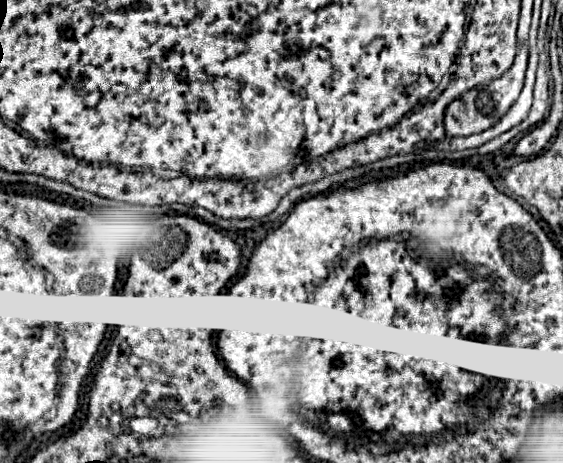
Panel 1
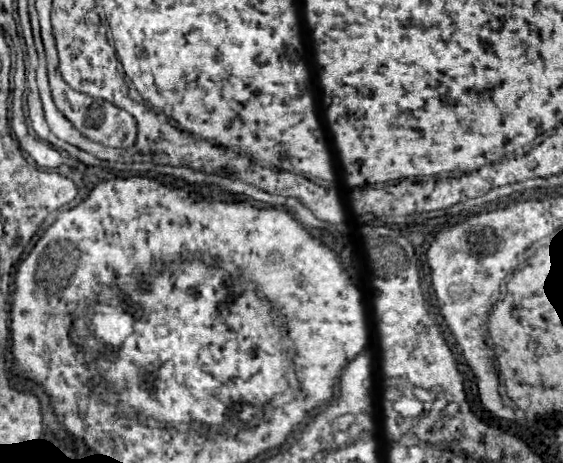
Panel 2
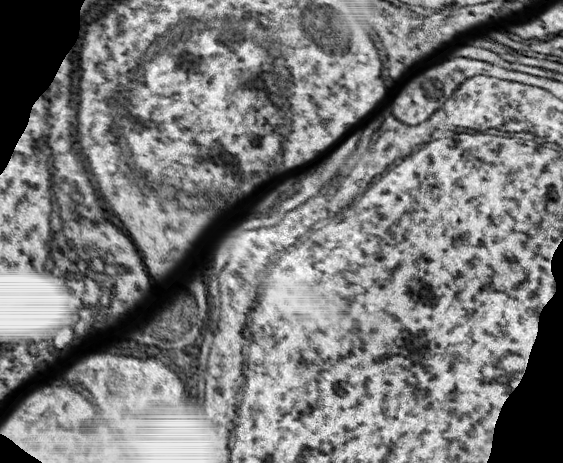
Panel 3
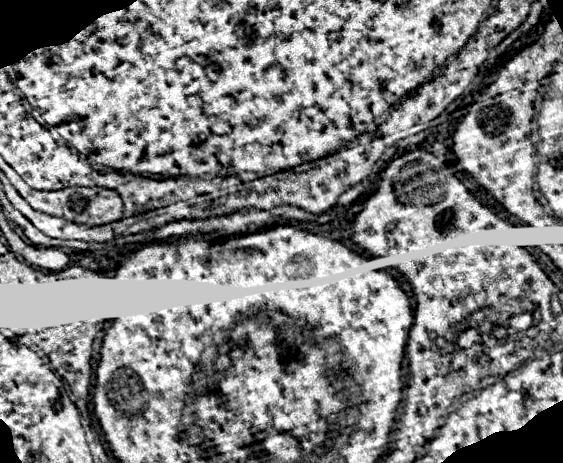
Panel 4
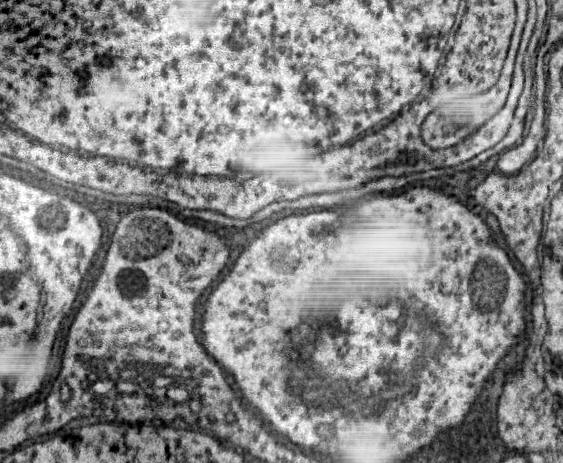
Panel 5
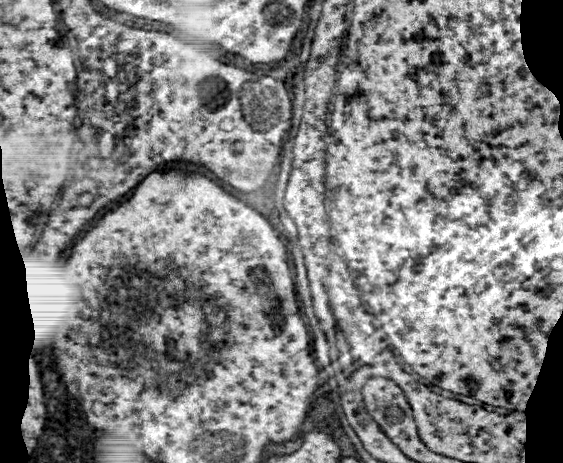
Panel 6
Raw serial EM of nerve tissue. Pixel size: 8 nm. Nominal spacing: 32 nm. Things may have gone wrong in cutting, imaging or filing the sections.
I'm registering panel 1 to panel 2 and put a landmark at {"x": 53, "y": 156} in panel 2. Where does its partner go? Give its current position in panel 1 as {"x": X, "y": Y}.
{"x": 525, "y": 142}

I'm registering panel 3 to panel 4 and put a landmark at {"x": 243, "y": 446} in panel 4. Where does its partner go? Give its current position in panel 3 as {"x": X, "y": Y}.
{"x": 199, "y": 60}

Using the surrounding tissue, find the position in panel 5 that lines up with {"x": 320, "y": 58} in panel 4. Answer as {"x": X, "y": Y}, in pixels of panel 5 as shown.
{"x": 181, "y": 91}

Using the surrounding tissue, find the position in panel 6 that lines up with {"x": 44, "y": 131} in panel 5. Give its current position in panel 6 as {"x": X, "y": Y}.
{"x": 362, "y": 0}

